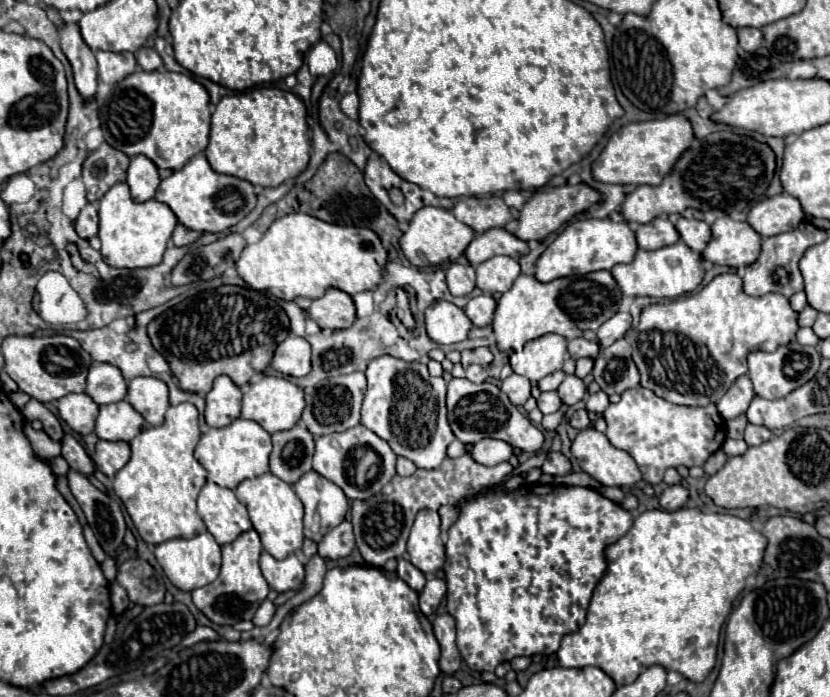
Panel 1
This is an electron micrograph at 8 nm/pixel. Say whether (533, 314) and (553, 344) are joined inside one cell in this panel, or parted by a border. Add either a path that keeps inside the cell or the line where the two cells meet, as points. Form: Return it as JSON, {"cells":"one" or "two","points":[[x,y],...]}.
{"cells":"two","points":[[510,353],[521,351],[528,341],[533,341],[548,333],[562,335],[567,340]]}

